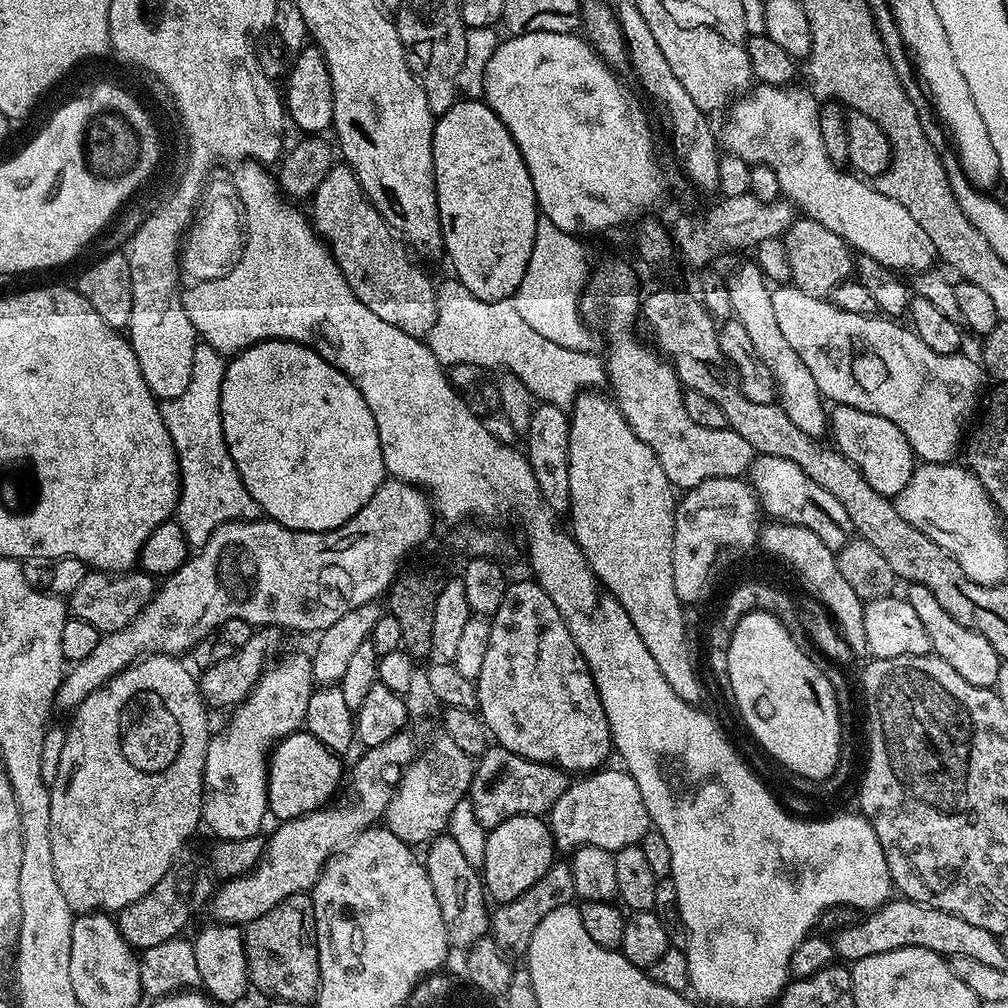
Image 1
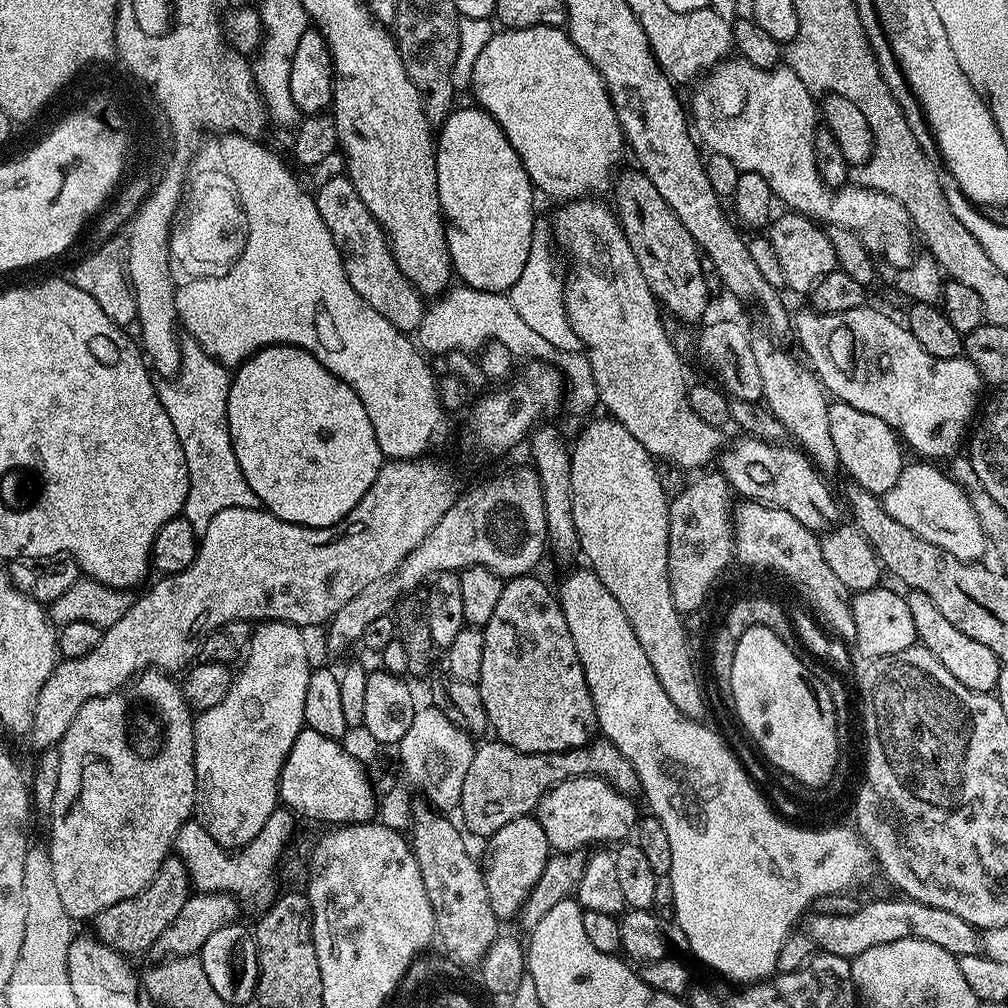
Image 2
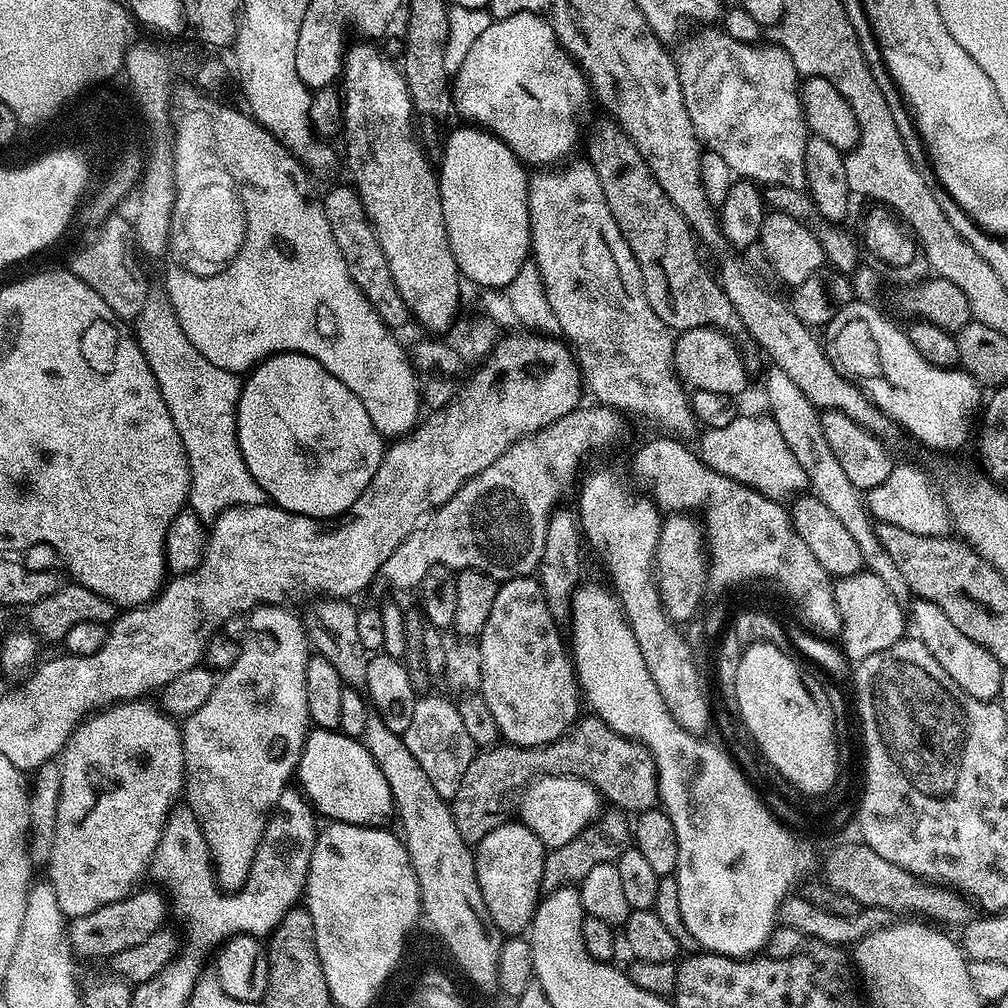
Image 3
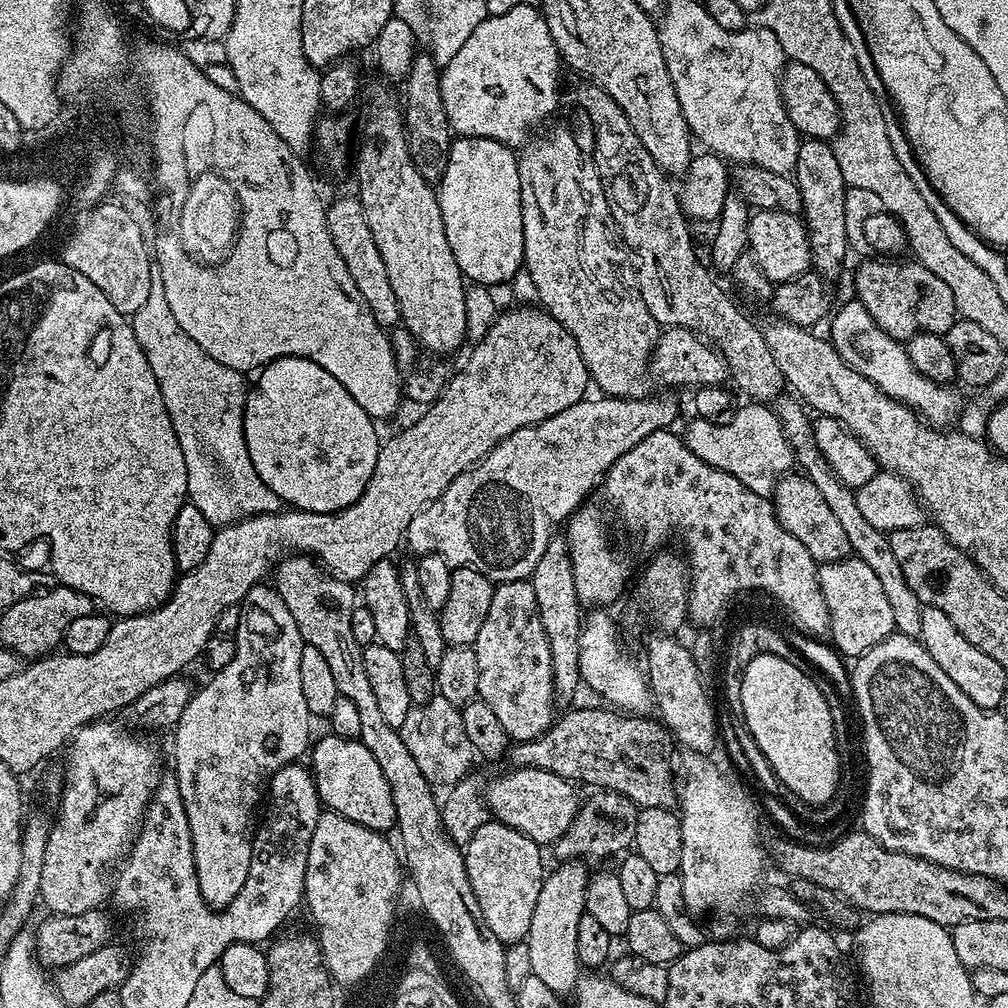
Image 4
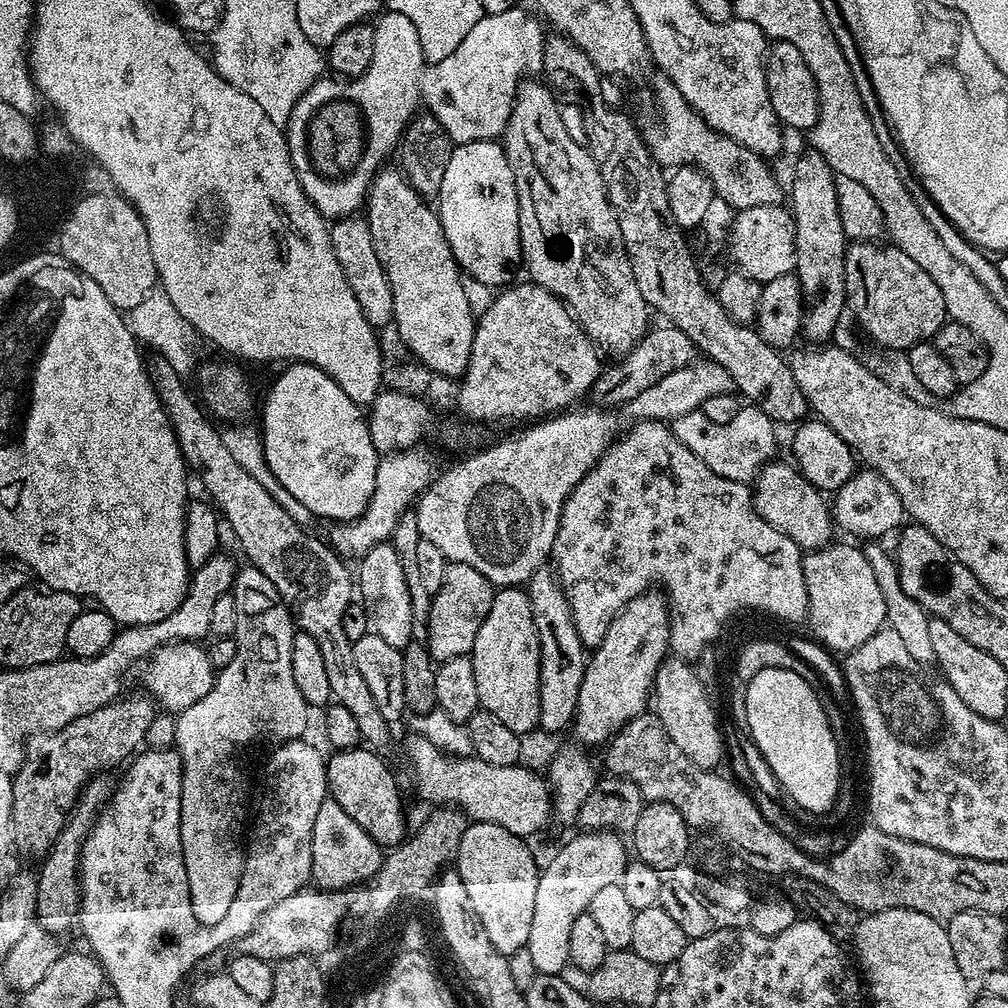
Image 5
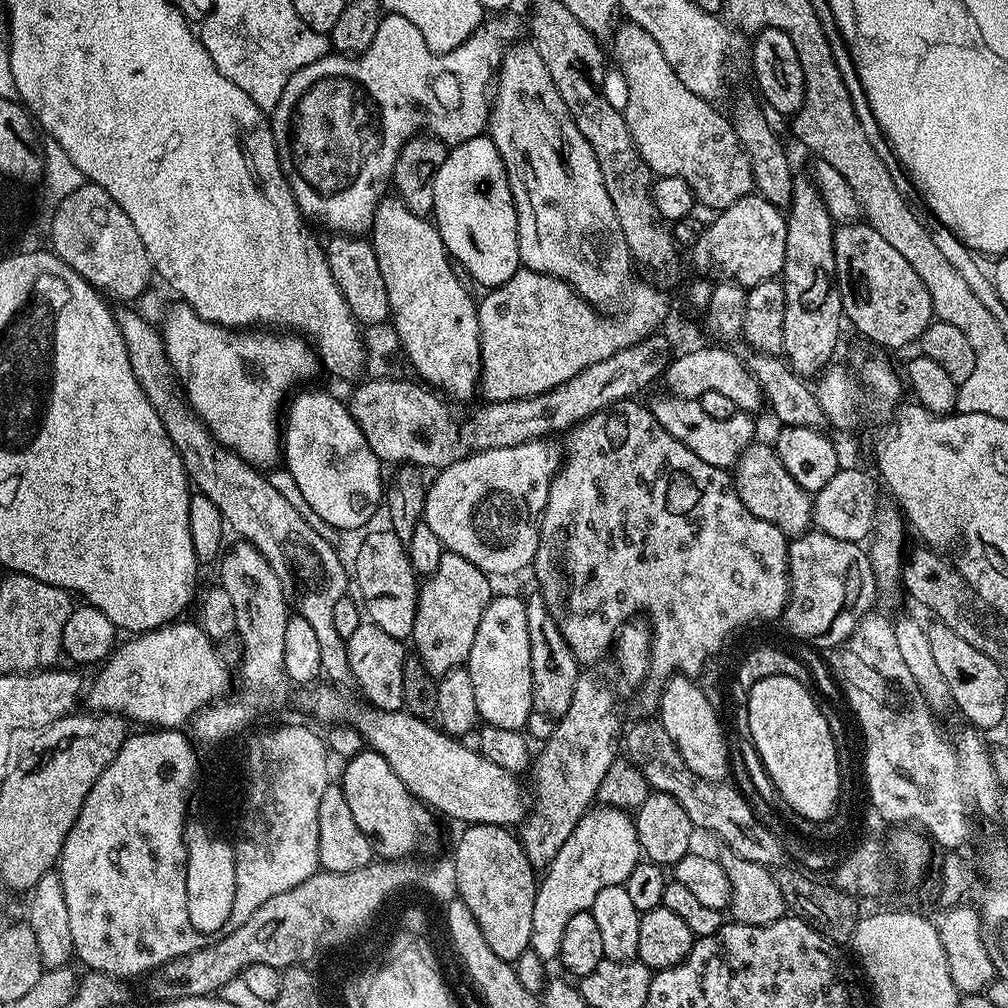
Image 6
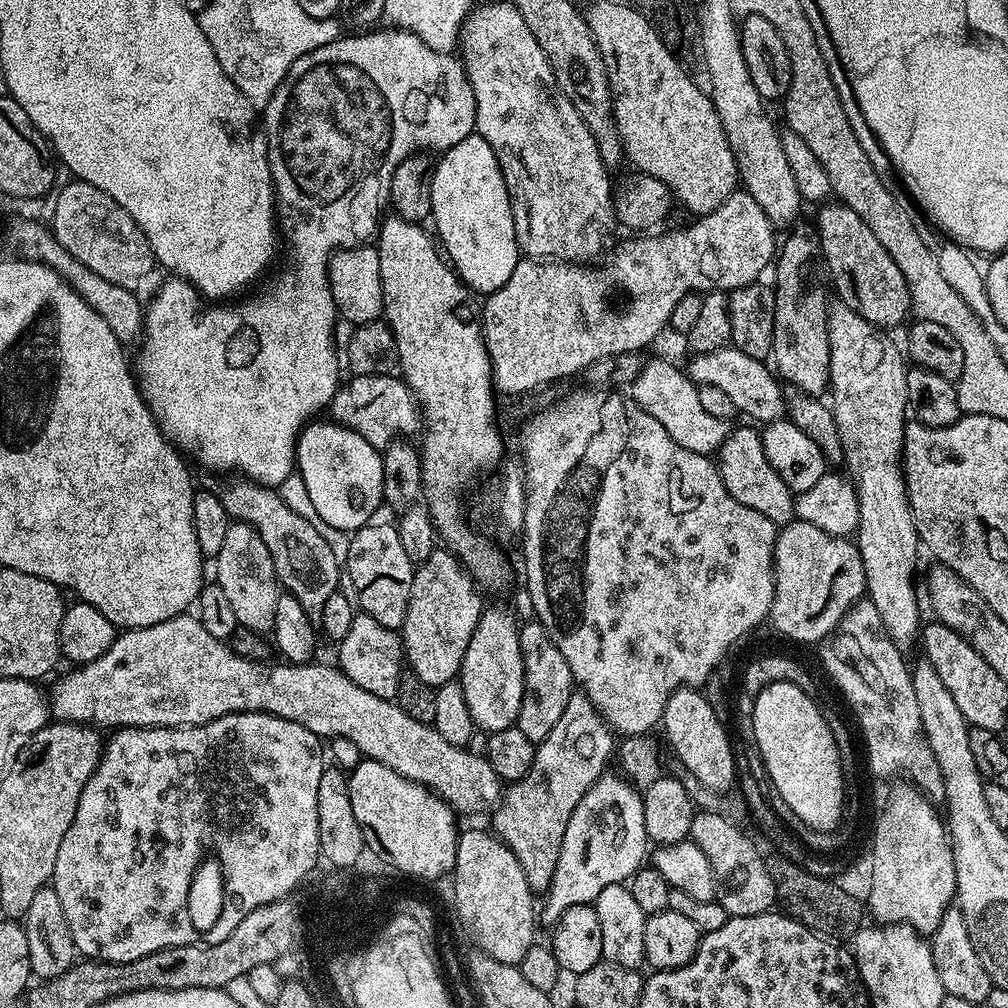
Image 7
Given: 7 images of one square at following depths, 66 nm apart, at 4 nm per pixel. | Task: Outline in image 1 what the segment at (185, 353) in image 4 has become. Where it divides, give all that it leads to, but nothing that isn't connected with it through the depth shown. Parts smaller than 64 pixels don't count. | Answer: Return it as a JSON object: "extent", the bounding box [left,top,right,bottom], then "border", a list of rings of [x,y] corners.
{"extent":[161,343,261,548],"border":[[[197,343],[185,393],[161,405],[180,466],[180,498],[174,519],[194,548],[204,545],[219,524],[228,520],[252,520],[261,515],[260,507],[241,481],[222,432],[221,390],[226,368],[223,353],[206,343]]]}

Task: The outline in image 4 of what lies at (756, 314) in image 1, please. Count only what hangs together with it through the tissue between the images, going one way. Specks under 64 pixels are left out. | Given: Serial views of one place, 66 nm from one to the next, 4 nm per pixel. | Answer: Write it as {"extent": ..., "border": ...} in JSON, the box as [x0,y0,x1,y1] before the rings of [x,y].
{"extent":[778,399,925,637],"border":[[[781,399],[778,404],[780,425],[784,427],[784,433],[792,447],[792,454],[799,471],[822,492],[822,497],[826,498],[827,505],[834,510],[838,522],[842,522],[842,531],[846,533],[846,538],[852,547],[851,555],[866,562],[866,566],[870,566],[870,570],[874,570],[874,574],[878,574],[878,582],[882,582],[882,591],[886,593],[886,598],[890,601],[890,610],[894,613],[896,631],[907,636],[919,637],[922,630],[922,610],[925,605],[920,603],[918,594],[914,594],[914,590],[910,590],[910,582],[906,582],[906,574],[902,574],[902,565],[898,563],[898,557],[895,556],[894,549],[890,546],[888,533],[878,530],[874,526],[870,526],[870,522],[866,522],[862,510],[858,510],[855,491],[838,479],[834,470],[826,462],[824,455],[818,450],[818,446],[814,442],[813,421],[810,419],[809,413],[795,399],[792,399],[793,401],[783,400]]]}

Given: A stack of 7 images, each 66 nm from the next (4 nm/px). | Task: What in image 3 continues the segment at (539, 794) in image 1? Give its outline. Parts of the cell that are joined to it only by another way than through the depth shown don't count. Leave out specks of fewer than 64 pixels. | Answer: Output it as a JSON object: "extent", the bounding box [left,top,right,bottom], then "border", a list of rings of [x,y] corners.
{"extent":[450,715,657,846],"border":[[[596,715],[586,716],[577,719],[576,723],[554,742],[537,748],[517,748],[514,744],[500,742],[475,753],[466,772],[462,774],[457,792],[450,799],[452,817],[458,826],[458,834],[462,834],[462,838],[469,846],[479,844],[486,834],[490,834],[490,830],[505,823],[504,811],[508,808],[508,795],[511,792],[519,793],[533,780],[542,776],[573,776],[584,780],[587,784],[593,784],[607,803],[608,800],[612,803],[609,805],[628,814],[645,812],[647,808],[657,807],[656,764],[652,761],[647,748],[642,744],[637,744],[635,740],[628,740],[622,734],[610,730],[610,726],[606,726],[606,722],[602,722]]]}

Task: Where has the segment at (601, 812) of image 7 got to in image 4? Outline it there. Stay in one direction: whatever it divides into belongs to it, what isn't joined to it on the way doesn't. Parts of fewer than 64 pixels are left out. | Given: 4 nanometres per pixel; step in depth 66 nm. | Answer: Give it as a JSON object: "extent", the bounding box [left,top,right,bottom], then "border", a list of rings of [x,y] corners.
{"extent":[527,862,590,994],"border":[[[564,862],[547,873],[542,886],[542,894],[538,894],[538,906],[534,906],[534,918],[530,918],[530,930],[528,931],[527,943],[530,946],[530,966],[533,976],[542,978],[550,990],[558,994],[565,994],[580,980],[582,966],[578,962],[578,922],[584,911],[584,899],[590,879],[589,873],[584,873],[583,863]]]}

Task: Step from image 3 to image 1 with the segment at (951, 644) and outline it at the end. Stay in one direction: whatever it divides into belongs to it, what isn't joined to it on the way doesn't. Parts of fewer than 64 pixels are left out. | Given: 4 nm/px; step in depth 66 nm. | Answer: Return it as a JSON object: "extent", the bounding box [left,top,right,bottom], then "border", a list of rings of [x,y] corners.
{"extent":[906,584,1001,689],"border":[[[908,584],[906,590],[910,606],[914,606],[922,626],[926,626],[926,634],[930,634],[932,652],[941,656],[957,674],[962,674],[962,678],[966,678],[970,686],[995,689],[1001,662],[998,650],[994,650],[994,646],[990,646],[990,642],[986,642],[982,634],[962,626],[962,622],[954,622],[954,618],[946,614],[945,608],[938,603],[938,598],[934,598],[934,593],[926,590],[926,586]]]}

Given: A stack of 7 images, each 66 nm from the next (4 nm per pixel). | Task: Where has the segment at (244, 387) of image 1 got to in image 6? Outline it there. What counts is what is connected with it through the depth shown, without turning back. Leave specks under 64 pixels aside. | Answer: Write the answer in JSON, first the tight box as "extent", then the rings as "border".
{"extent":[282,390,386,530],"border":[[[308,390],[297,391],[286,408],[286,419],[282,424],[283,463],[298,484],[298,490],[307,504],[307,511],[316,514],[335,530],[360,528],[371,522],[379,504],[381,507],[382,497],[386,492],[386,480],[380,477],[382,462],[376,457],[374,450],[370,450],[370,442],[366,442],[358,422],[343,399],[340,401],[328,392],[304,391]]]}

